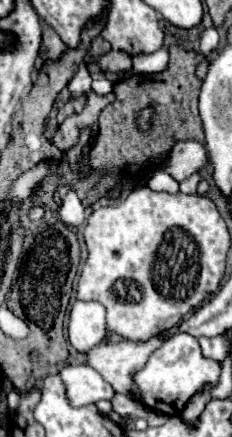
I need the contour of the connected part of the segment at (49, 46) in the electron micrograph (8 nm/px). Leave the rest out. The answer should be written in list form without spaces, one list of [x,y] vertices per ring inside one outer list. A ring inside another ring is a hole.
[[[42,22],[42,46],[36,58],[36,70],[40,70],[40,66],[46,60],[56,60],[60,58],[60,54],[66,50],[66,44],[60,40],[60,36],[56,36],[56,32],[52,32],[52,28],[48,28],[48,24]]]

